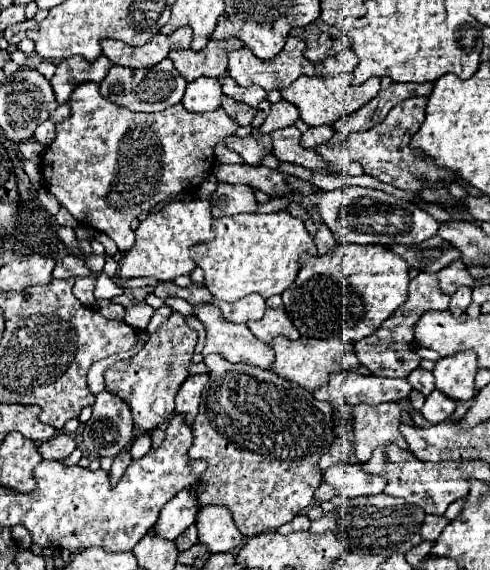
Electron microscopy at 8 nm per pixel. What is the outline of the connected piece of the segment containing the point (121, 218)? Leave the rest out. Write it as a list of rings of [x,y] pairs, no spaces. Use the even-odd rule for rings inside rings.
[[[80,83],[80,87],[74,87],[68,105],[70,117],[56,125],[56,139],[44,149],[44,187],[56,195],[56,199],[80,225],[98,229],[114,239],[120,253],[130,251],[134,245],[130,221],[174,193],[196,191],[210,173],[214,161],[212,147],[222,143],[238,129],[238,125],[226,115],[222,107],[206,113],[190,113],[184,111],[182,103],[176,103],[160,113],[132,113],[104,99],[100,95],[98,83]]]

